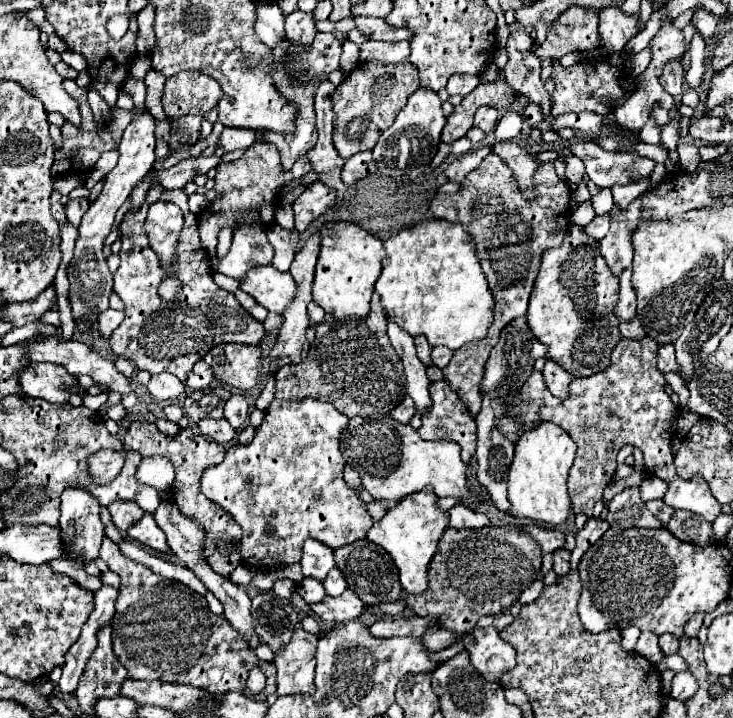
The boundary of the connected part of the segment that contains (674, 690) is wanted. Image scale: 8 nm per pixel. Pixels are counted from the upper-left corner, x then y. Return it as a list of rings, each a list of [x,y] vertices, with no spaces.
[[[678,672],[674,678],[672,678],[672,688],[670,688],[670,696],[676,698],[676,700],[688,700],[696,694],[696,680],[690,672]]]

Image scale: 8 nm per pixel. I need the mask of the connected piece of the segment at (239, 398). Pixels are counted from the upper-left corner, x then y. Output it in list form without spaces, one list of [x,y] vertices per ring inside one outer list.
[[[232,394],[226,404],[224,404],[224,418],[230,422],[230,426],[234,426],[236,430],[242,428],[242,424],[248,418],[248,404],[246,398],[242,394]]]

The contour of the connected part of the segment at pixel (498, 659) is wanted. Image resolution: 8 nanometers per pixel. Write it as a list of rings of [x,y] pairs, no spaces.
[[[476,628],[464,636],[460,644],[464,644],[470,662],[488,682],[496,682],[516,664],[516,650],[510,642],[502,640],[494,628]]]

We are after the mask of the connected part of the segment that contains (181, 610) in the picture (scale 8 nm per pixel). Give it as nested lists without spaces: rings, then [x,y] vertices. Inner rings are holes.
[[[106,536],[100,548],[100,558],[112,572],[122,578],[120,596],[116,600],[116,614],[112,620],[112,644],[114,654],[128,670],[128,678],[188,684],[202,688],[214,696],[238,690],[254,700],[266,700],[268,694],[276,692],[274,664],[258,660],[244,636],[236,632],[236,628],[232,628],[222,616],[214,616],[208,610],[204,596],[180,582],[166,580],[146,566],[130,560]],[[256,664],[268,678],[264,692],[258,696],[250,694],[244,688],[248,670]]]

